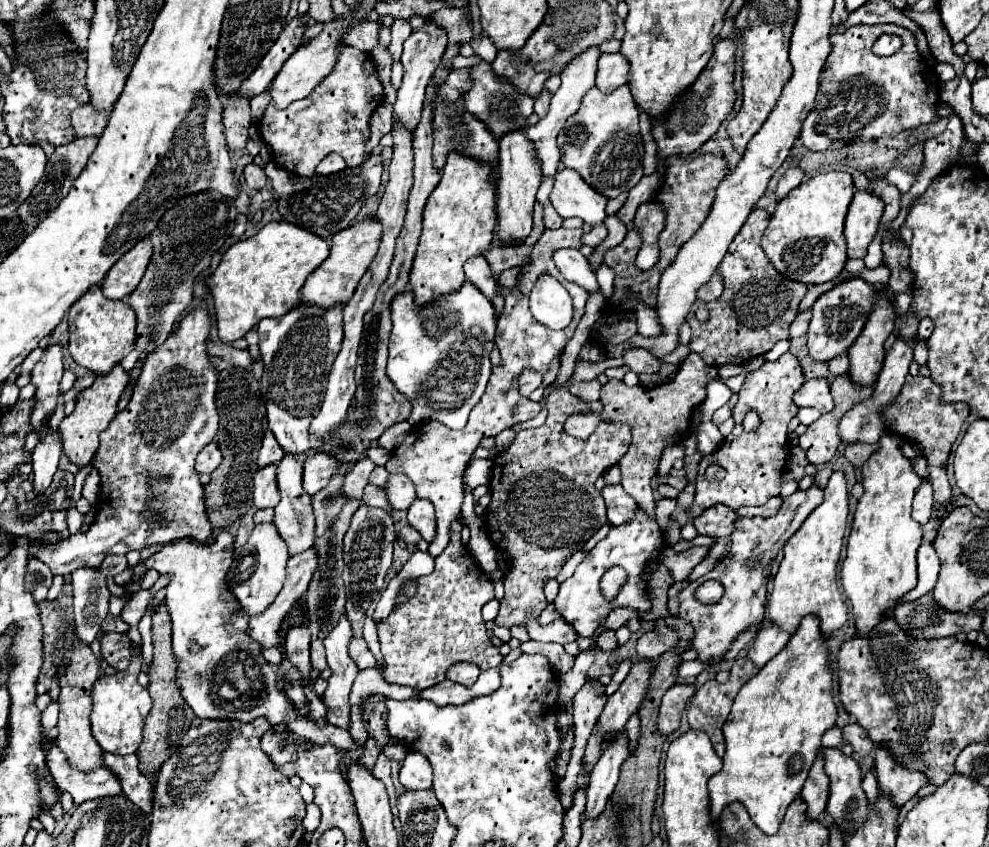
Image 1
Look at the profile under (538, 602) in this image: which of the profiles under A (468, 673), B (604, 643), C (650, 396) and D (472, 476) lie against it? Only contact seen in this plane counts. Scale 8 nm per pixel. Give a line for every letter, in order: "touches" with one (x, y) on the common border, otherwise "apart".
A: apart
B: apart
C: touches (629, 432)
D: touches (490, 472)

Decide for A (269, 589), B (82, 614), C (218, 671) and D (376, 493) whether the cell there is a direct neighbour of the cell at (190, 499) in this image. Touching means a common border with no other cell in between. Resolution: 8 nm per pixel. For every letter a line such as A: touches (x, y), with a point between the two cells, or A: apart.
A: apart
B: touches (96, 567)
C: touches (188, 537)
D: apart

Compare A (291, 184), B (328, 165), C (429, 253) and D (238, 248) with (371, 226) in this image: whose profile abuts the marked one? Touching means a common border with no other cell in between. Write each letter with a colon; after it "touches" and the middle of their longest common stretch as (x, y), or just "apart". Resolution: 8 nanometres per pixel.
A: touches (338, 232)
B: apart
C: apart
D: touches (313, 271)

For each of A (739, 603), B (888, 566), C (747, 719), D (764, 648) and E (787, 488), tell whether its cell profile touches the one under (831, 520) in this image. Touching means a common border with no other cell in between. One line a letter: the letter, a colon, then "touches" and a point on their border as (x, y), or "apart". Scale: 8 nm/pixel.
A: touches (805, 519)
B: touches (845, 599)
C: touches (819, 623)
D: touches (781, 628)
E: apart

